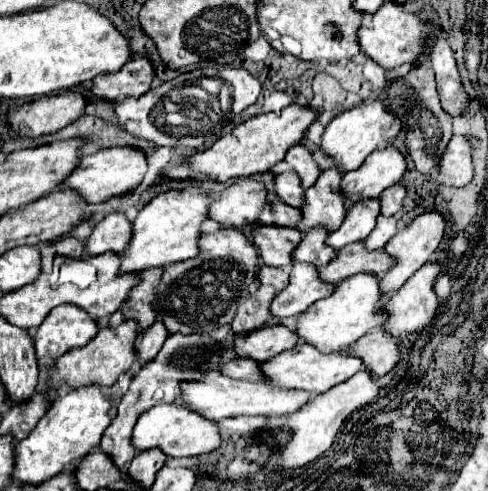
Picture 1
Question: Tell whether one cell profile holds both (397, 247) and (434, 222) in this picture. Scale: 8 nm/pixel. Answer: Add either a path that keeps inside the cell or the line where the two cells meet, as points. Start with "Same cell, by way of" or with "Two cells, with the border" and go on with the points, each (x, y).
Same cell, by way of (417, 244)

